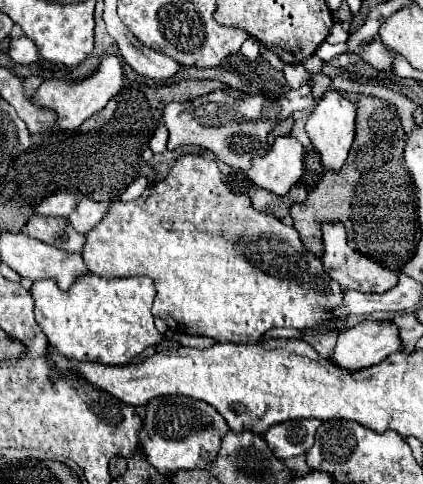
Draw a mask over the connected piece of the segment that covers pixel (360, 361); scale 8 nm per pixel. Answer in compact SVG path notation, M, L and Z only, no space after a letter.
M362 321L338 335L330 361L336 367L352 373L372 367L396 351L400 351L396 325Z

